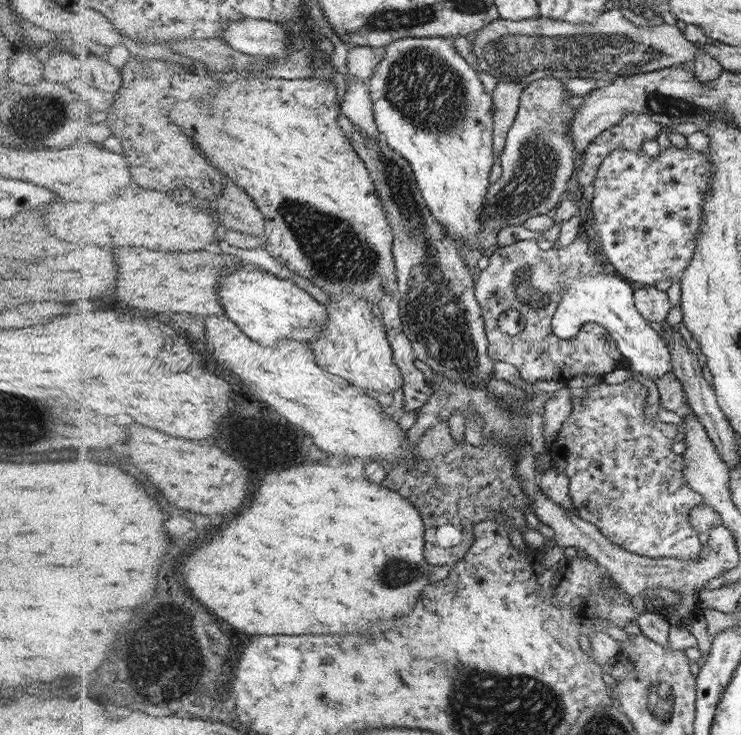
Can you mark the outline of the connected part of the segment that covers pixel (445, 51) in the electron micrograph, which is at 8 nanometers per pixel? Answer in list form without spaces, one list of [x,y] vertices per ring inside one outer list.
[[[402,38],[384,47],[382,59],[367,82],[372,101],[374,121],[380,136],[384,138],[390,148],[399,152],[405,159],[409,159],[410,166],[413,167],[413,173],[416,175],[415,179],[418,188],[424,196],[429,210],[440,221],[441,225],[445,226],[446,234],[449,234],[454,239],[454,242],[458,242],[459,248],[474,246],[474,248],[481,249],[480,244],[482,244],[482,239],[485,236],[481,234],[483,227],[481,213],[485,208],[486,195],[489,192],[489,184],[491,183],[490,170],[496,164],[496,158],[494,158],[494,152],[492,152],[492,118],[495,115],[496,107],[493,95],[485,89],[485,85],[478,76],[477,70],[460,54],[452,38]]]

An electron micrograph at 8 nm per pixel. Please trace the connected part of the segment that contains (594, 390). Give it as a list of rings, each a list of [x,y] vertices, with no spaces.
[[[633,378],[614,385],[602,382],[588,390],[586,397],[573,397],[573,412],[550,446],[551,467],[569,478],[569,497],[577,515],[595,524],[603,535],[628,552],[651,559],[696,558],[703,545],[688,520],[688,513],[704,498],[690,488],[684,472],[685,459],[670,450],[679,426],[664,424],[658,415],[653,419],[642,418],[642,410],[650,393],[644,384]]]

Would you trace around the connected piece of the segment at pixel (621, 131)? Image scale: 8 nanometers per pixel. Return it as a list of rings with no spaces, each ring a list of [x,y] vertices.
[[[627,114],[620,123],[599,134],[583,152],[574,180],[583,188],[596,180],[602,161],[613,150],[642,151],[642,143],[656,139],[660,126],[642,114]]]

